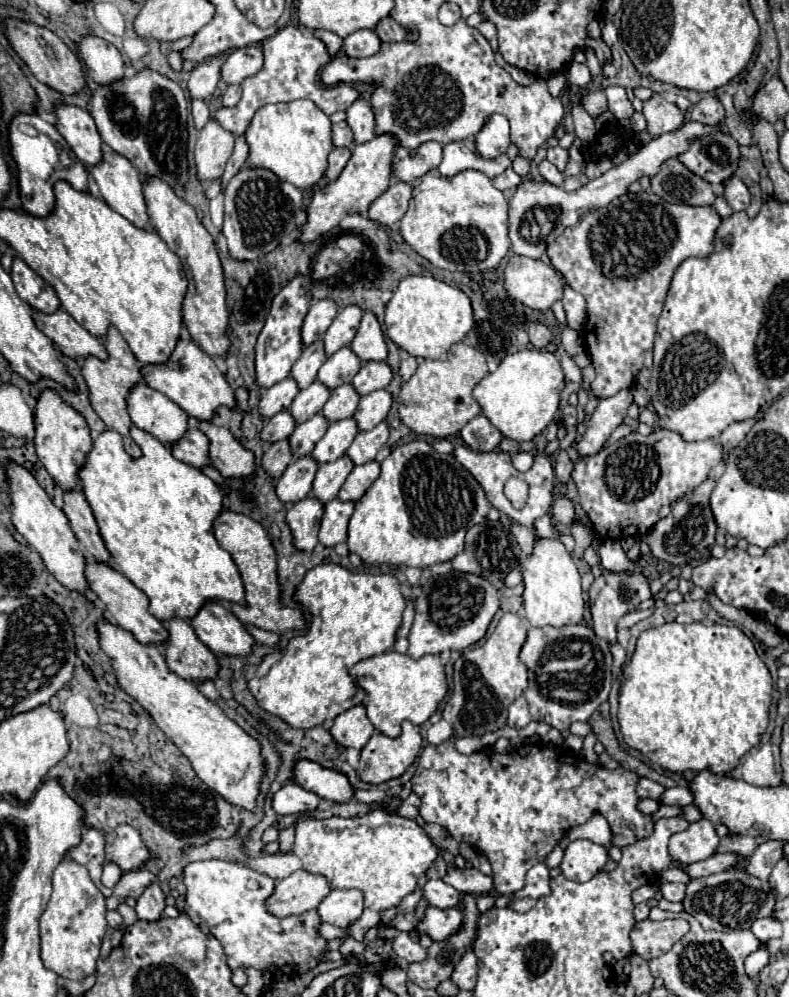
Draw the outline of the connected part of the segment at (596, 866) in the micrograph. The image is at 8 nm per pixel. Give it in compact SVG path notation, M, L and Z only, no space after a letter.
M575 840L567 846L561 872L565 878L575 882L587 882L609 862L609 852L605 846L591 840Z

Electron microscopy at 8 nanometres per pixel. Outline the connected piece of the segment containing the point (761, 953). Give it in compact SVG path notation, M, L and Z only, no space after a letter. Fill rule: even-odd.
M761 948L761 950L757 950L755 954L751 954L751 956L747 958L745 970L747 970L747 974L749 974L751 978L755 978L755 976L759 974L759 970L761 970L767 962L769 962L769 952L767 952L765 948Z

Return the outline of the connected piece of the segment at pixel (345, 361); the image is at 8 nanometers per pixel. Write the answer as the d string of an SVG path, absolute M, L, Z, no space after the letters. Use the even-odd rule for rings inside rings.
M345 346L327 358L327 362L321 366L317 374L317 380L333 390L345 382L351 382L355 374L361 370L361 364L363 360L349 346Z

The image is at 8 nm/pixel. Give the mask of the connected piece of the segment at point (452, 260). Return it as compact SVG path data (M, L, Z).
M433 168L413 188L409 210L401 218L401 236L433 266L481 272L499 266L511 248L507 210L509 202L505 194L483 172L465 170L453 178L445 178Z

